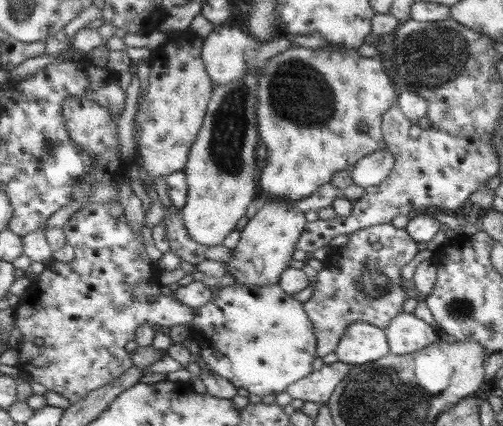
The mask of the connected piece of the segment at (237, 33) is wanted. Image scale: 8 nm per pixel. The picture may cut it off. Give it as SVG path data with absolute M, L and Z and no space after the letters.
M230 23L215 25L204 41L203 59L215 86L229 85L235 80L243 80L250 71L267 66L267 62L273 56L282 54L293 47L287 34L280 34L268 43L259 42L250 33L246 34Z

